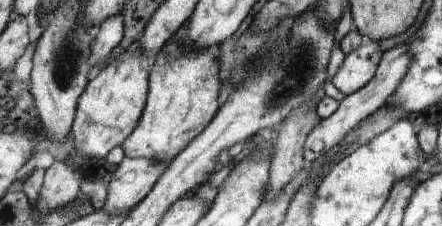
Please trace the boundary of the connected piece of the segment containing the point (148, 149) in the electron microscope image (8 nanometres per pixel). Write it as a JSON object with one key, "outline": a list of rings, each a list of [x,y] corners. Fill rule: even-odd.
{"outline":[[[167,44],[153,58],[149,95],[139,126],[122,145],[126,157],[149,158],[157,162],[174,160],[192,144],[220,112],[222,84],[218,49],[188,51],[177,44]]]}

